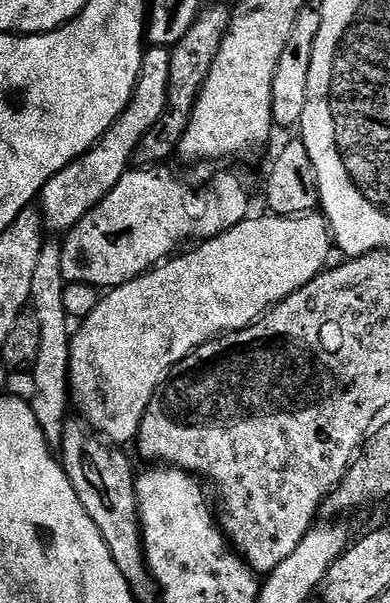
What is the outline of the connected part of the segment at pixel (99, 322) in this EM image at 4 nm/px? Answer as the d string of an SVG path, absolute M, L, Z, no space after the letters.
M311 211L296 217L254 216L247 216L246 220L241 221L236 227L224 231L219 237L203 240L199 244L202 245L199 249L194 249L191 253L184 254L183 257L178 257L179 255L171 256L169 260L151 269L143 277L137 277L120 287L109 290L99 300L96 311L92 311L92 315L81 318L79 325L82 326L79 327L78 334L76 332L73 334L70 342L69 396L72 398L73 408L75 410L78 408L82 412L79 413L81 420L85 421L94 432L102 434L111 443L133 442L137 438L140 423L148 411L148 403L152 403L152 395L158 392L159 385L165 383L168 375L188 354L194 353L205 341L212 341L216 337L221 337L223 333L234 333L238 329L254 324L263 313L270 312L285 297L300 291L300 287L312 283L312 279L316 279L316 275L327 268L329 261L326 260L330 257L330 249L332 253L332 238L330 236L330 224L326 222L326 218L322 216L321 212Z

